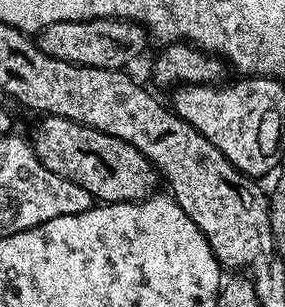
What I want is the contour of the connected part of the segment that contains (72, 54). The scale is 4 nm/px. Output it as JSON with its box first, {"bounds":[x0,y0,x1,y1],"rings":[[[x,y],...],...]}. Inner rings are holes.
{"bounds":[37,19,148,71],"rings":[[[81,19],[60,21],[37,32],[38,47],[56,57],[56,61],[68,61],[72,65],[88,65],[92,69],[121,71],[145,49],[148,36],[140,23],[129,23],[126,19]]]}

